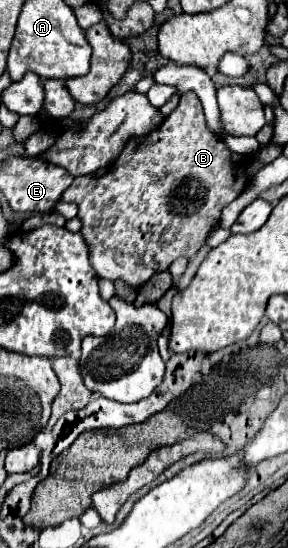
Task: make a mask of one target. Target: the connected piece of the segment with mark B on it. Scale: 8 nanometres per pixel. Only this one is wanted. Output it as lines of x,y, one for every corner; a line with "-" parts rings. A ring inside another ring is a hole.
190,91
182,95
180,105
156,131
144,137
132,137
104,175
74,177
72,185
62,193
62,201
78,205
82,237
90,247
90,263
98,277
110,281
122,279
132,289
140,289
152,275
168,271
174,259
192,259
204,245
208,233
218,225
222,209
250,183
244,165
238,165
240,161
242,157
234,155
206,127
200,99

